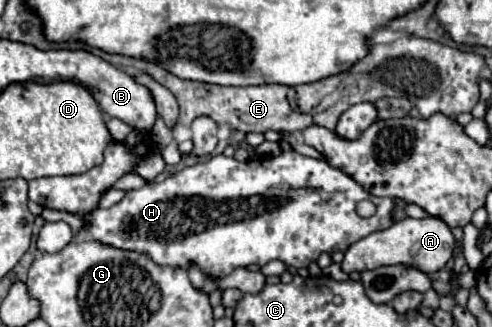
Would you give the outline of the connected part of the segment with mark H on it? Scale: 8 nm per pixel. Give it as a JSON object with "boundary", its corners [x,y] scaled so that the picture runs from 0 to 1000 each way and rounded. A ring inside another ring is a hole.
{"boundary":[[[583,459],[571,477],[522,477],[522,489],[506,495],[482,495],[478,483],[461,477],[433,477],[421,495],[339,538],[331,557],[295,563],[283,581],[254,587],[250,612],[217,642],[193,642],[181,661],[165,661],[87,636],[83,661],[96,679],[136,679],[148,703],[148,728],[157,728],[165,709],[181,709],[185,728],[205,746],[287,771],[319,813],[380,826],[388,807],[400,807],[413,838],[433,832],[433,844],[461,844],[486,813],[539,813],[551,795],[571,795],[583,813],[616,820],[632,795],[644,795],[652,771],[701,771],[709,746],[742,728],[762,703],[787,697],[795,685],[795,636],[799,606],[754,599],[717,544],[669,508],[661,489],[624,483],[608,465]],[[742,606],[766,630],[766,648],[754,667],[734,667],[722,648],[726,618]]]}

